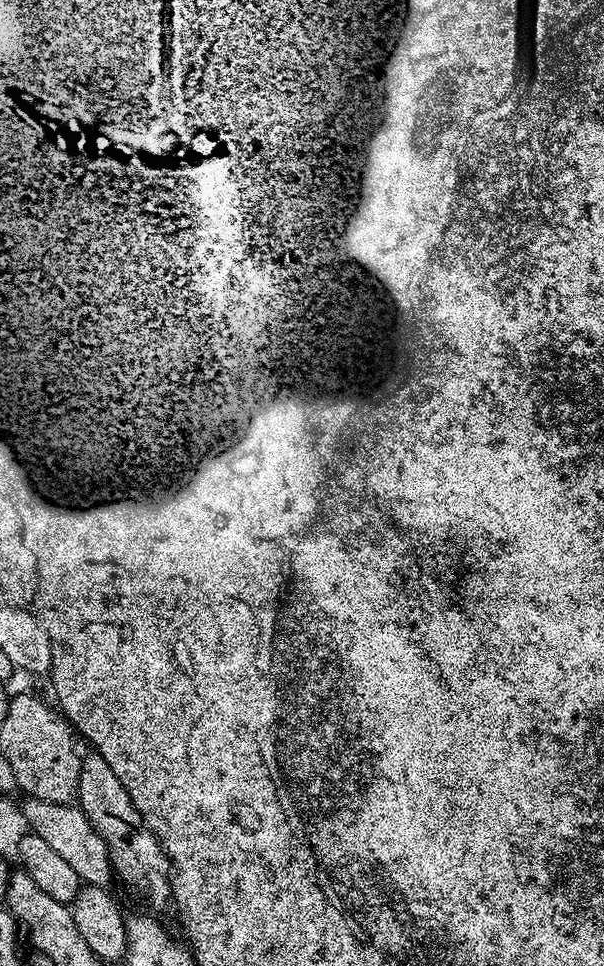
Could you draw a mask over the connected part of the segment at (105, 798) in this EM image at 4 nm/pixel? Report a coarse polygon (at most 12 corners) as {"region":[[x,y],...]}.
{"region":[[80,757],[78,806],[117,881],[170,900],[168,855],[110,762]]}

